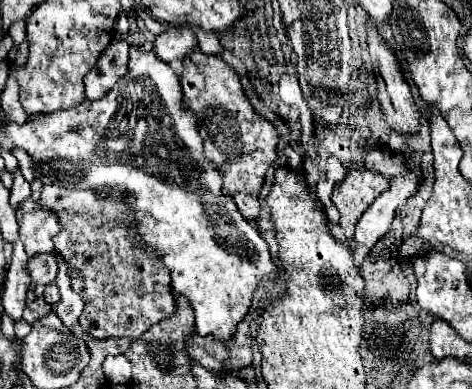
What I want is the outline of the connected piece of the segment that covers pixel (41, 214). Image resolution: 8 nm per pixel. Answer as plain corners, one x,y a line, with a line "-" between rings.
26,198
18,204
16,216
20,224
20,236
28,256
36,256
44,252
58,254
52,238
62,230
62,226
54,210
46,210
40,202

